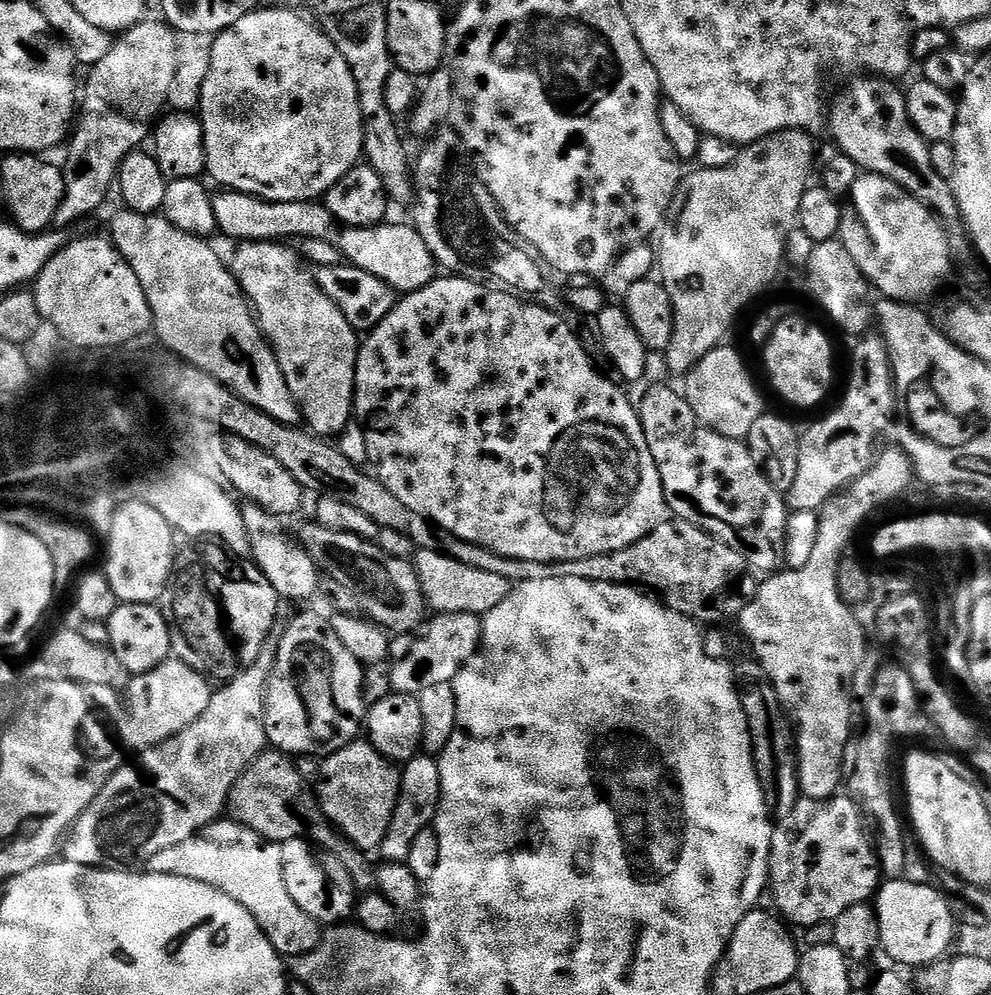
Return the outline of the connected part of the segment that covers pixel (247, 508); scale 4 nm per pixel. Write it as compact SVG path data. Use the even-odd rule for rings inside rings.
M245 503L241 507L242 519L250 538L252 557L256 567L266 574L266 582L274 586L277 596L288 600L308 600L320 590L321 571L295 539L284 533L281 517L270 515L258 504Z

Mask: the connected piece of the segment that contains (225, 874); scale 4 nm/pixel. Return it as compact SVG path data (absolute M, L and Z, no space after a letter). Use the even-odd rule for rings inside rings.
M231 818L215 820L198 834L186 838L186 842L178 842L178 846L154 854L146 868L154 874L194 878L222 890L222 894L230 894L234 902L246 906L246 910L254 914L254 922L258 922L262 934L266 934L270 946L274 946L281 958L305 956L320 947L320 921L310 918L310 914L290 898L290 890L286 890L281 845L258 835L245 824Z

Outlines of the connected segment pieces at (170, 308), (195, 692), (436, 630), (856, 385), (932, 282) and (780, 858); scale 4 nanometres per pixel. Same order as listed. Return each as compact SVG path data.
M121 210L112 220L110 239L126 258L130 270L138 274L138 282L142 282L142 290L146 294L146 302L150 302L152 311L152 328L160 335L162 343L168 347L171 355L192 364L196 368L206 370L218 382L222 382L238 398L250 402L262 414L270 414L283 424L293 426L301 423L300 405L290 394L290 386L286 386L286 378L278 366L278 358L273 354L272 347L264 339L260 325L252 311L252 305L244 297L240 283L232 274L227 263L220 261L220 256L211 248L207 239L182 234L163 215L148 215L129 210Z
M169 658L154 670L133 675L126 685L126 703L136 731L141 737L145 736L152 746L186 730L186 726L202 718L202 710L210 706L214 688L208 685L209 677L176 659Z
M458 612L436 614L431 618L425 619L420 627L413 631L399 633L391 641L388 665L392 691L418 694L426 686L435 686L437 682L451 684L470 657L479 652L482 643L481 617Z
M876 334L861 335L855 344L852 373L848 376L848 389L845 390L840 405L829 416L822 417L817 424L803 429L798 454L798 474L794 474L794 482L786 493L786 503L791 511L810 510L819 513L833 496L855 482L872 465L878 452L876 443L880 440L880 434L887 428L889 431L896 398L888 351L883 339Z
M861 174L854 182L840 214L838 239L869 285L875 291L877 288L881 297L890 300L924 302L920 300L934 295L939 290L940 283L954 272L948 243L944 241L944 233L940 231L936 217L909 192L903 192L894 182L881 176Z
M837 794L828 800L801 798L794 810L790 810L790 814L786 814L786 818L773 827L768 883L775 900L775 911L789 925L797 924L800 930L833 923L846 914L850 906L869 903L882 883L882 873L865 817L856 801L847 794Z

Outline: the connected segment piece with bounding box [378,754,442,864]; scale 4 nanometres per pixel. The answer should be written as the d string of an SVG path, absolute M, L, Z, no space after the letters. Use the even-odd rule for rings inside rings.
M417 754L407 761L400 772L400 797L394 806L394 818L390 818L390 830L382 838L378 849L381 861L389 864L403 864L410 858L410 849L418 830L433 827L442 798L442 774L440 761L432 754Z

